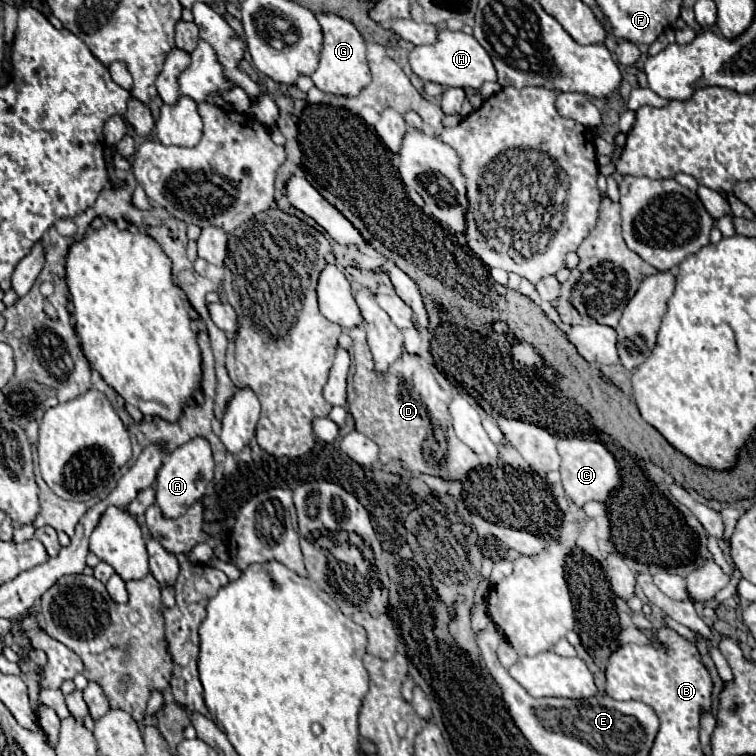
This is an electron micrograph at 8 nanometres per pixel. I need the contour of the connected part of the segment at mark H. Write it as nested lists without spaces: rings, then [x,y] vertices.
[[[439,28],[437,34],[437,42],[433,42],[431,46],[415,46],[409,52],[409,64],[411,70],[425,82],[437,82],[441,86],[461,86],[461,88],[475,88],[479,90],[483,86],[483,82],[497,80],[493,62],[489,58],[489,54],[481,48],[481,44],[465,34],[465,32],[453,32],[449,28]]]

